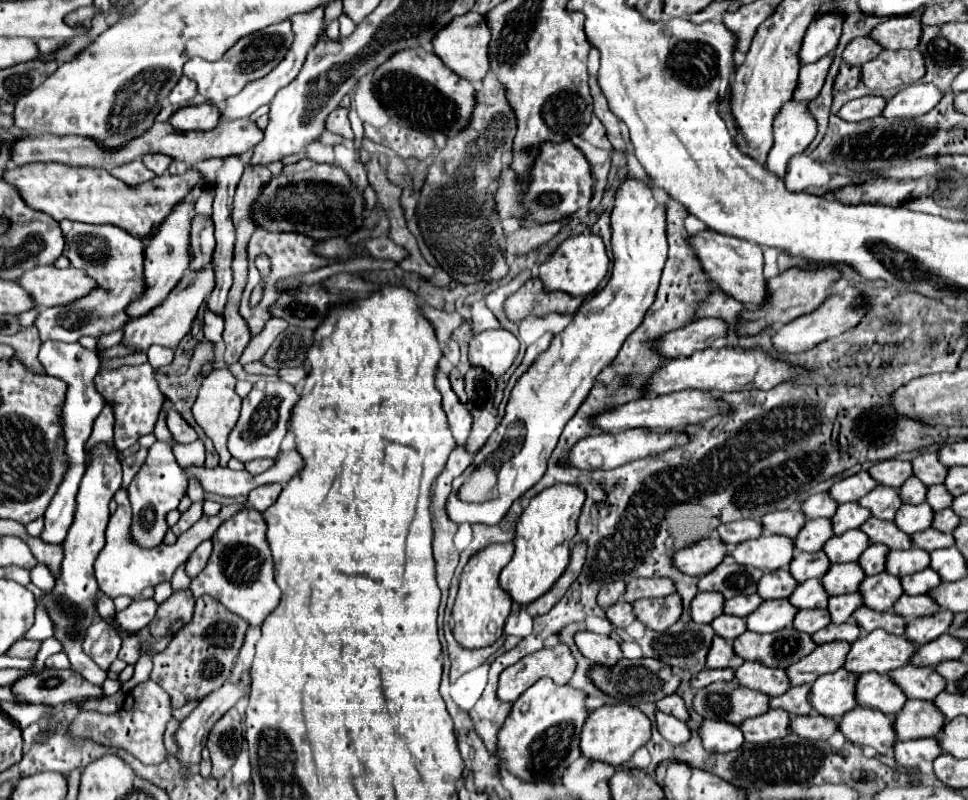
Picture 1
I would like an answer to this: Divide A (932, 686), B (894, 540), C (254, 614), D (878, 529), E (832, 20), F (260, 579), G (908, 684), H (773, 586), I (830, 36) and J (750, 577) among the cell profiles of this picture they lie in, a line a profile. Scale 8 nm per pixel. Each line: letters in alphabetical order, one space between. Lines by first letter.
A G
B D
C F
E I
H
J

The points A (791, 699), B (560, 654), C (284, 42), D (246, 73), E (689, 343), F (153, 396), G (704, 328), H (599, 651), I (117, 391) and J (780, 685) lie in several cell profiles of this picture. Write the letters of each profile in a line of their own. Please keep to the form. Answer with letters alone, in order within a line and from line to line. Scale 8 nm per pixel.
A
B
C D
E G
F I
H
J

